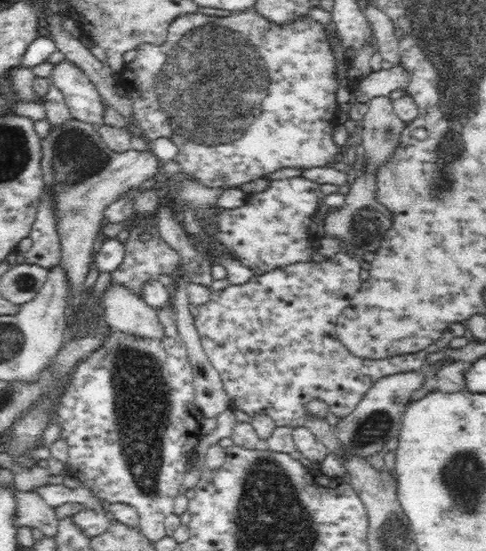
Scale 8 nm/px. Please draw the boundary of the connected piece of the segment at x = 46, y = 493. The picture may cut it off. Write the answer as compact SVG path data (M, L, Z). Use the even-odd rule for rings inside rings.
M48 484L37 488L35 491L39 498L43 498L43 501L49 508L59 508L63 504L75 503L83 504L86 509L100 510L101 498L93 495L91 490L80 486L78 488L67 488L67 486L57 484Z

